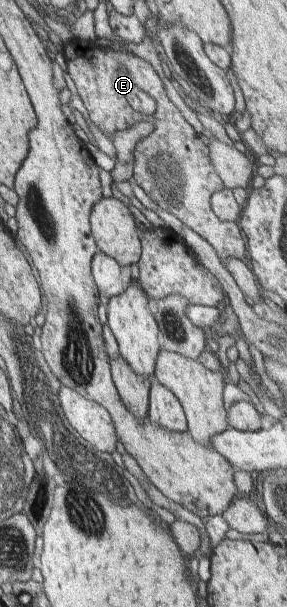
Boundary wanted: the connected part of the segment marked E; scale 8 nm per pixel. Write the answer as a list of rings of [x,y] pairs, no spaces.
[[[77,37],[63,45],[62,53],[91,121],[110,140],[115,131],[141,135],[132,152],[132,181],[153,199],[153,203],[159,203],[162,209],[208,241],[222,261],[229,256],[246,261],[248,249],[239,223],[221,221],[210,206],[211,196],[225,187],[210,160],[208,143],[169,100],[164,84],[151,64],[130,52],[104,48]]]

